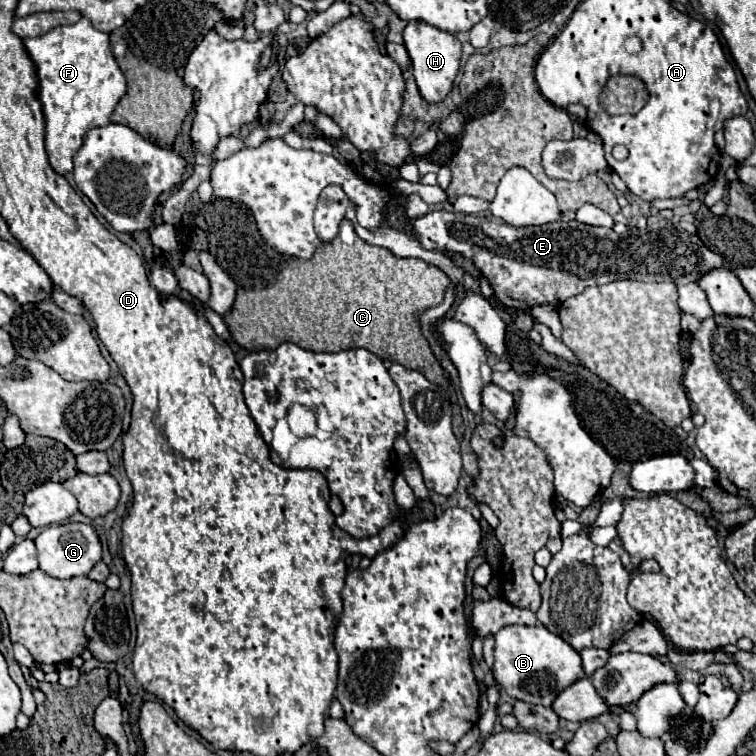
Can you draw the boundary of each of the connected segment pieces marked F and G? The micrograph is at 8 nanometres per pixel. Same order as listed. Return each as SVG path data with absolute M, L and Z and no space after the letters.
M81 18L79 22L75 22L71 26L57 26L37 38L25 38L23 46L25 46L27 54L31 56L35 70L37 70L37 80L39 80L37 100L41 102L43 116L45 116L47 156L49 156L51 168L63 176L73 170L73 156L79 150L79 146L83 144L83 134L89 128L109 124L109 116L111 116L115 104L125 94L125 76L119 70L119 66L111 54L109 36L105 32L95 30L87 18Z
M71 522L65 526L49 526L37 538L37 558L39 568L51 578L75 578L85 576L99 560L101 560L101 542L93 530L93 526Z

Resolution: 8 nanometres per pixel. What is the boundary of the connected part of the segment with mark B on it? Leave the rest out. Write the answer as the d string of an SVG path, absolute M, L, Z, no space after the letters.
M543 624L501 628L495 634L493 656L495 662L491 666L491 672L495 684L501 686L501 690L509 696L531 704L551 706L561 690L585 676L581 670L579 652L575 652L563 638L551 634Z

